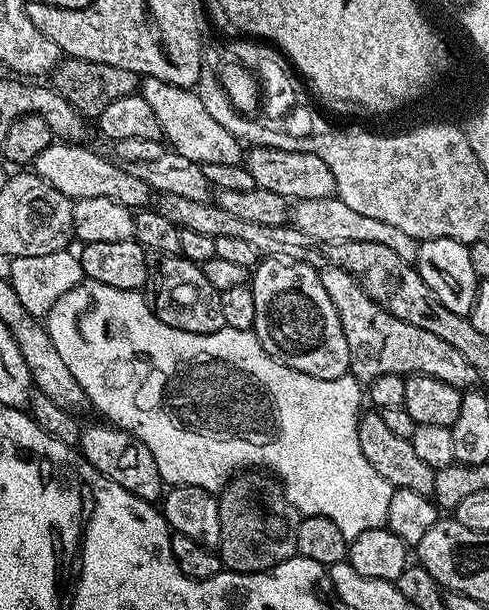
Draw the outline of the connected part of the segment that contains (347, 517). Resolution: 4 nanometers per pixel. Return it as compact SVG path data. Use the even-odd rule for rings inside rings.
M85 279L70 289L70 293L54 301L54 309L50 309L46 316L46 326L50 341L54 341L54 349L58 349L66 369L74 373L74 381L82 385L89 404L93 408L96 406L109 424L130 432L135 439L142 441L142 445L146 445L146 449L150 449L165 484L177 487L194 485L219 493L237 473L245 469L263 469L283 483L289 501L301 516L330 517L330 521L342 529L342 537L349 541L366 529L387 524L394 488L386 481L386 477L376 472L370 461L366 461L366 453L362 453L362 445L358 445L358 421L362 414L361 380L351 373L337 379L298 373L270 357L270 353L262 349L255 330L243 331L224 326L220 331L199 335L174 329L156 316L151 302L142 307L138 307L138 303L118 303L118 299L128 297L136 297L136 291L114 289L114 285L102 285L93 279ZM126 305L136 305L136 309L126 315ZM108 317L116 321L110 325L110 331ZM86 343L92 347L92 351L96 343L104 345L106 353L114 351L112 357L118 365L114 373L124 375L118 377L120 387L102 389L100 373L84 373ZM128 349L130 355L124 355Z

